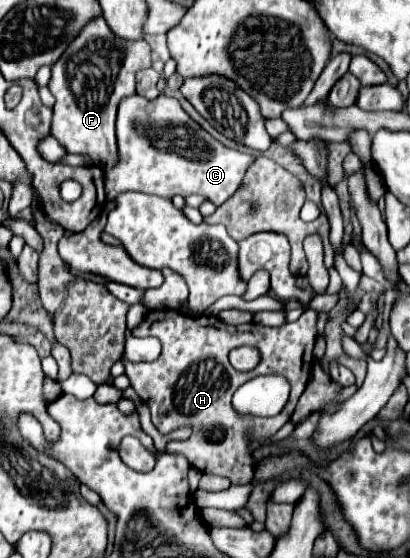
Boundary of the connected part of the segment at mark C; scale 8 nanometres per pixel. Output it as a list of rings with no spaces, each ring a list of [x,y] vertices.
[[[139,94],[121,100],[117,112],[117,152],[117,164],[105,173],[105,192],[108,200],[116,198],[121,192],[135,190],[161,198],[173,198],[175,194],[201,194],[215,206],[219,206],[239,188],[247,166],[255,160],[251,154],[225,148],[221,142],[209,136],[197,122],[191,120],[175,98],[169,98],[165,94],[157,96],[155,100],[147,100]]]

